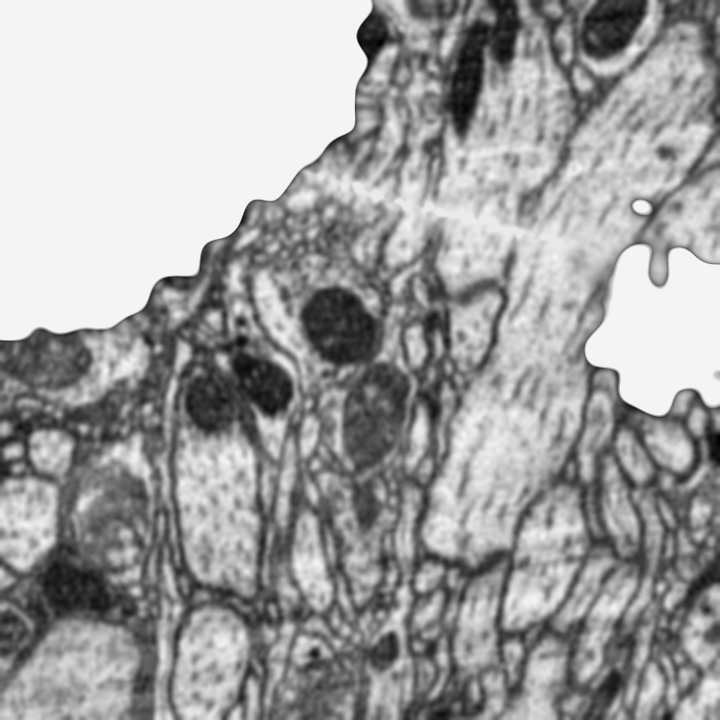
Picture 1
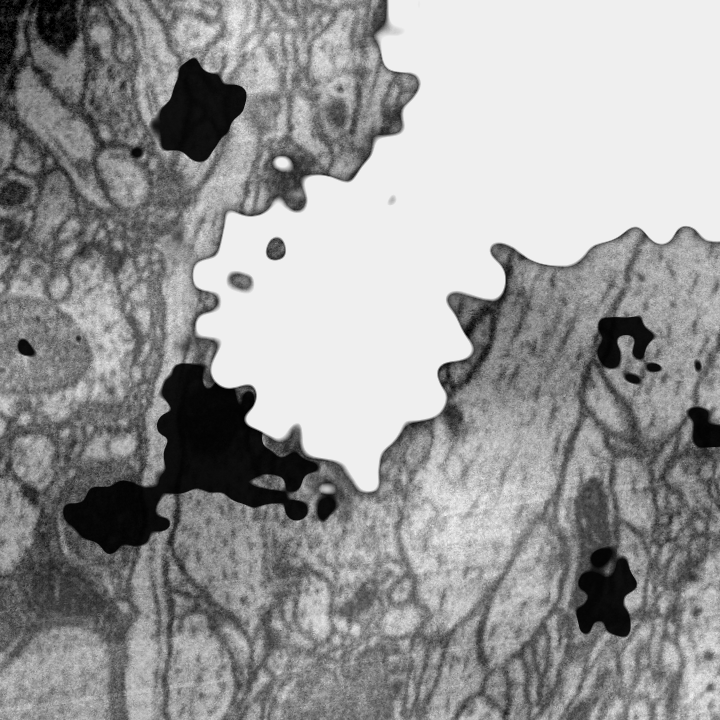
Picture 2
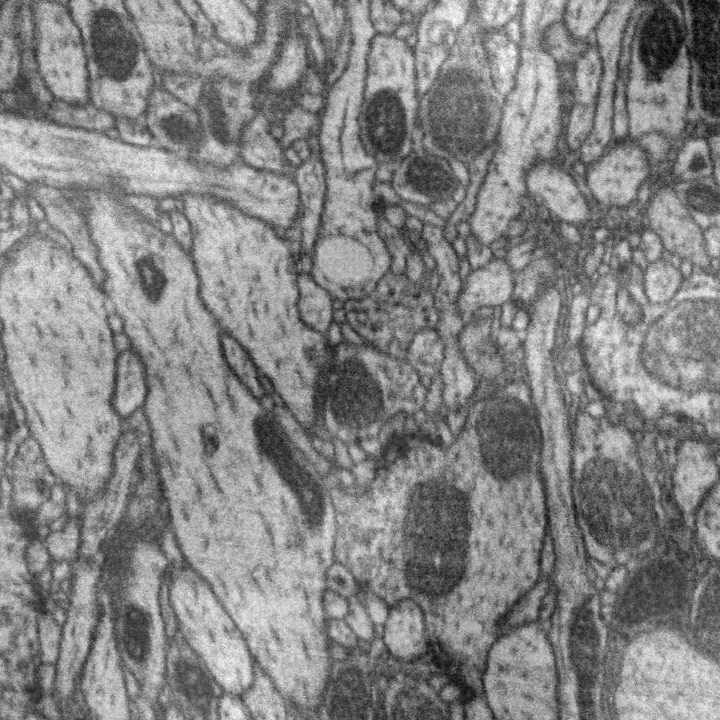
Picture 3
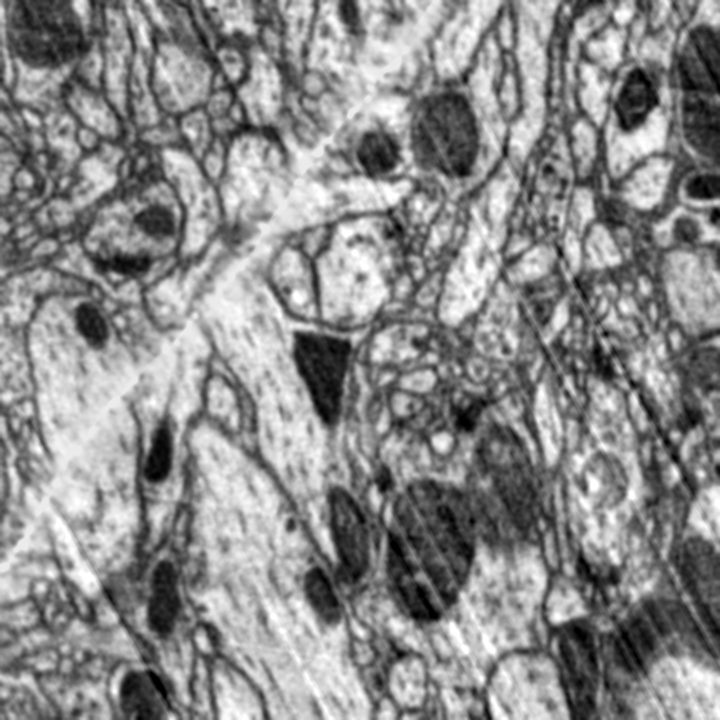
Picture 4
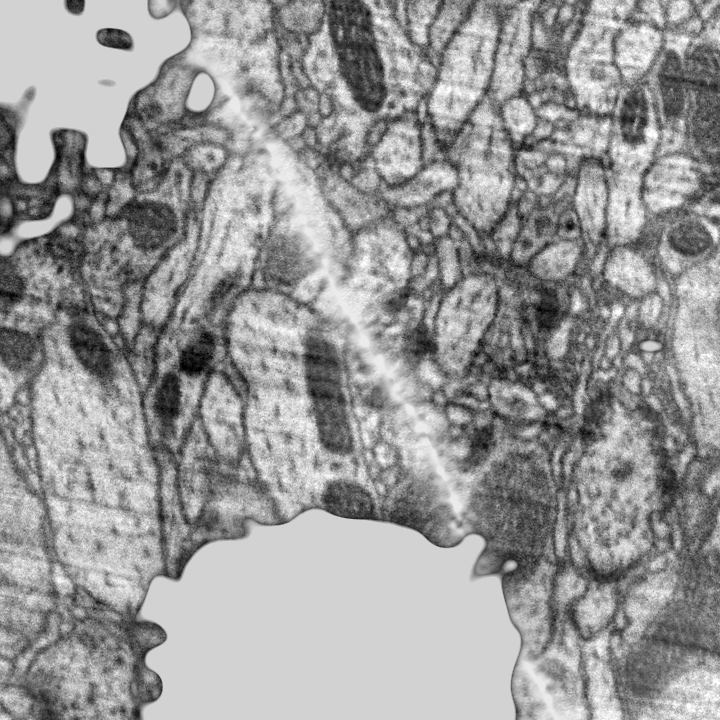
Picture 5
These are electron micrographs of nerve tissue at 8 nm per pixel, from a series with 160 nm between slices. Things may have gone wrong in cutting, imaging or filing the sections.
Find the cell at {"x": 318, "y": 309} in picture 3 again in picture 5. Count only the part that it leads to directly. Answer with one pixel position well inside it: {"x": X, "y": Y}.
{"x": 296, "y": 258}

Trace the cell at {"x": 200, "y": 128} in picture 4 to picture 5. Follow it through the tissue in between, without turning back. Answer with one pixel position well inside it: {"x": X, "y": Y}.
{"x": 117, "y": 252}

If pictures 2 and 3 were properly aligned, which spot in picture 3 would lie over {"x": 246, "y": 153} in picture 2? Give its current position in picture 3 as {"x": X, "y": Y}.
{"x": 473, "y": 153}

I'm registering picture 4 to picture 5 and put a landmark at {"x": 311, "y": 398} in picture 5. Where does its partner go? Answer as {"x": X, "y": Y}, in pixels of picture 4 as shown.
{"x": 311, "y": 414}

